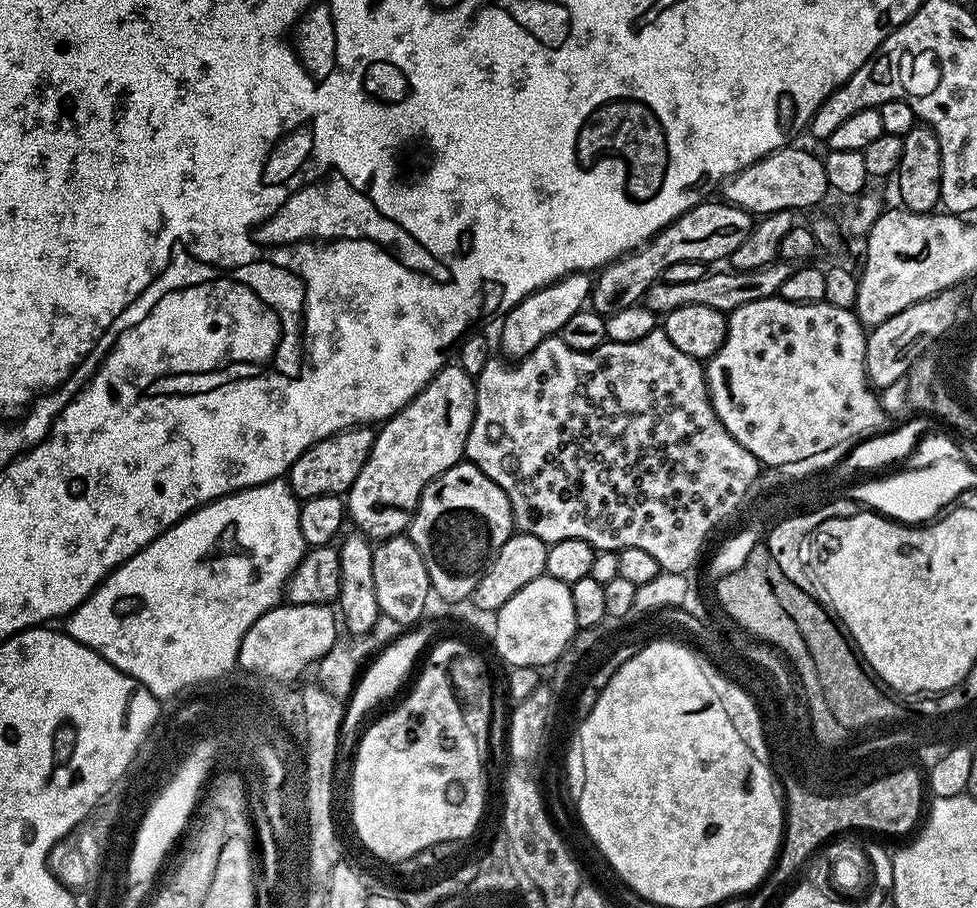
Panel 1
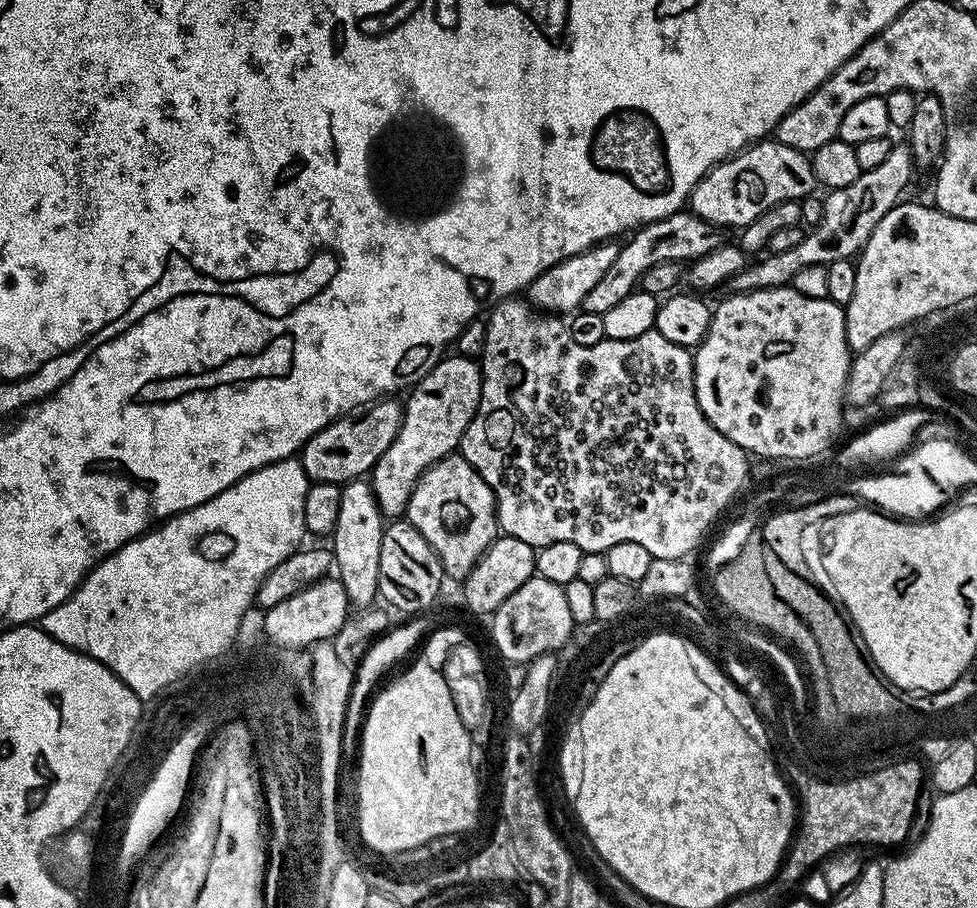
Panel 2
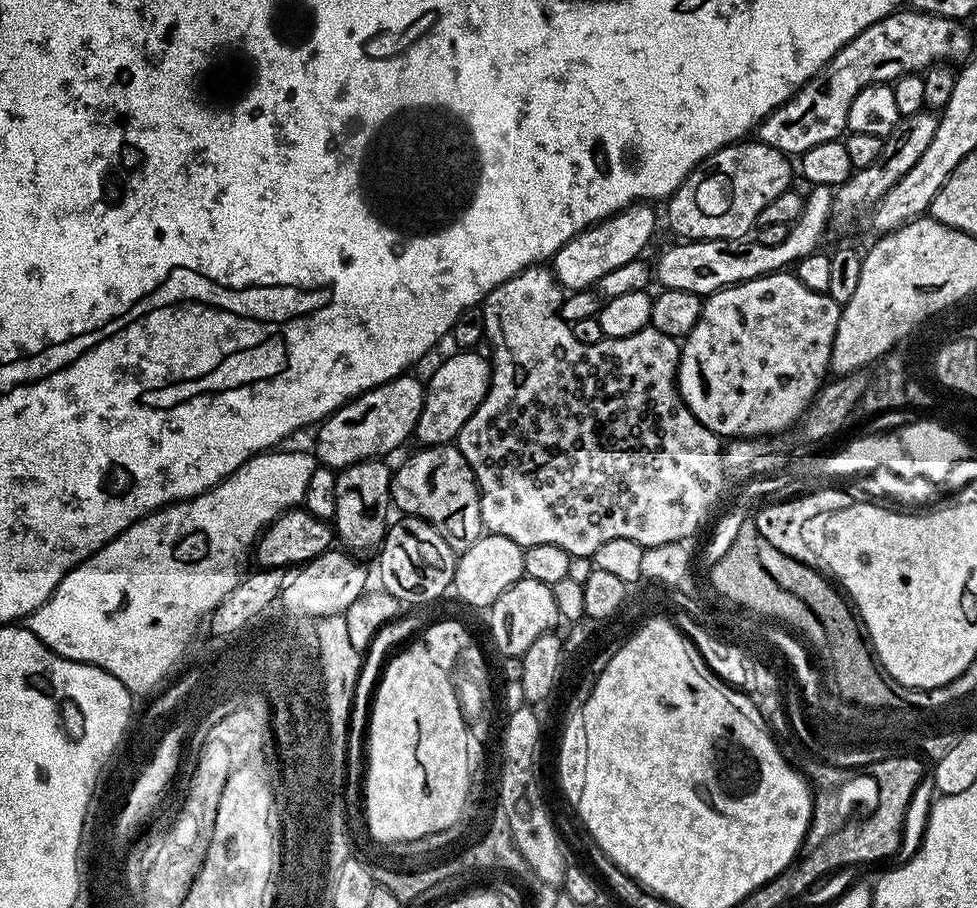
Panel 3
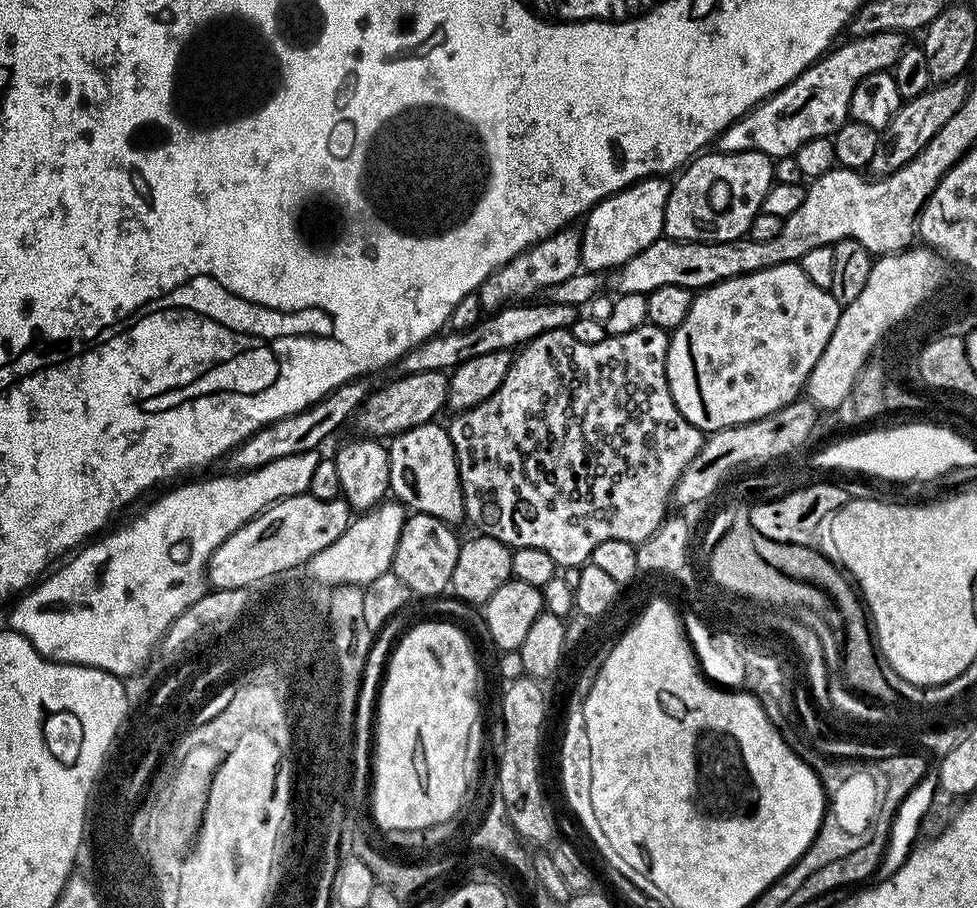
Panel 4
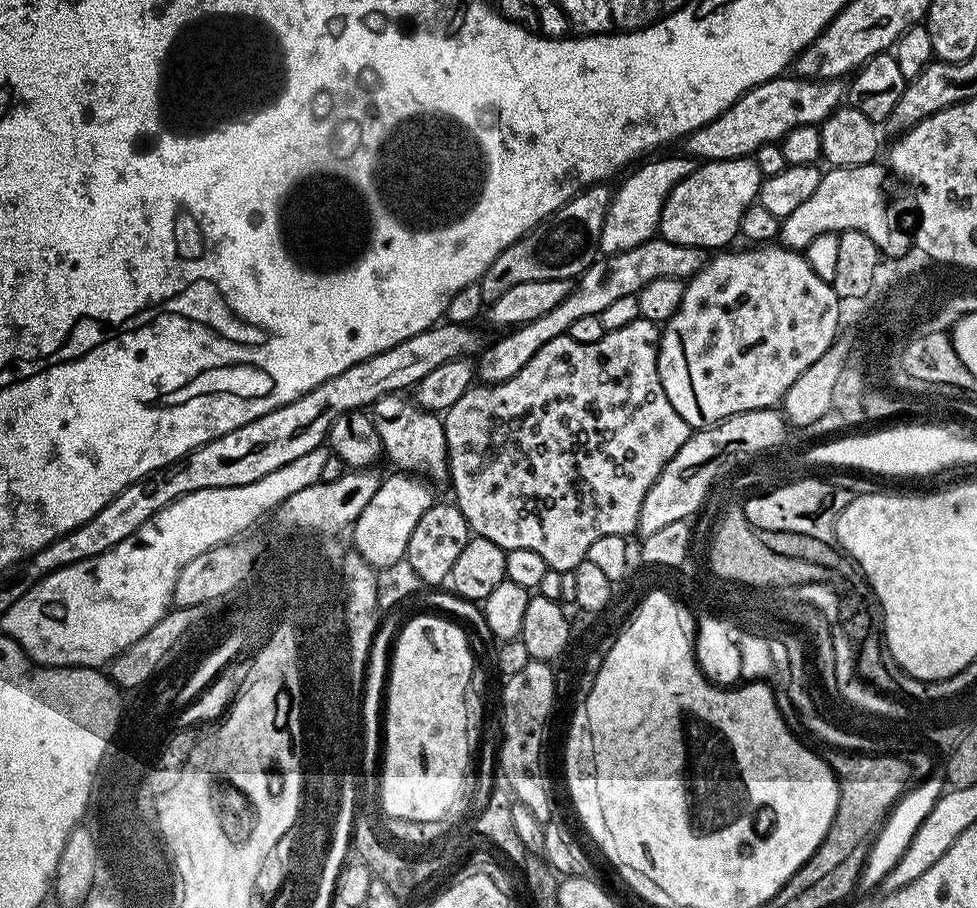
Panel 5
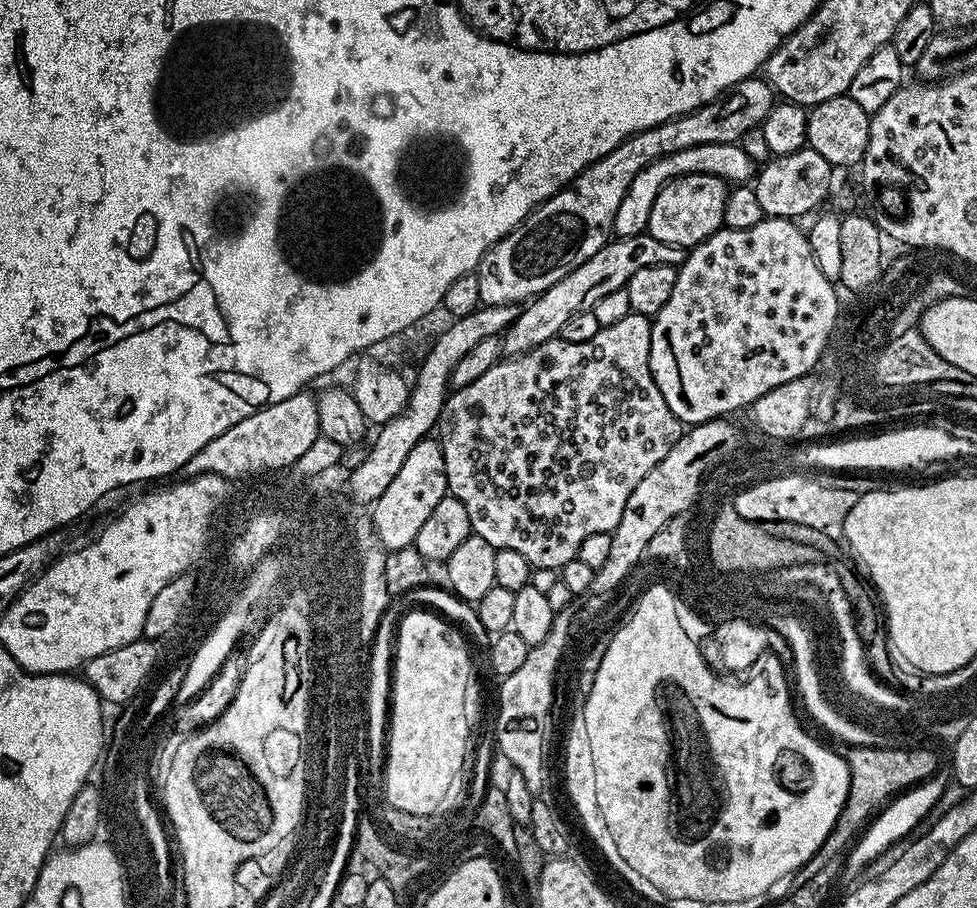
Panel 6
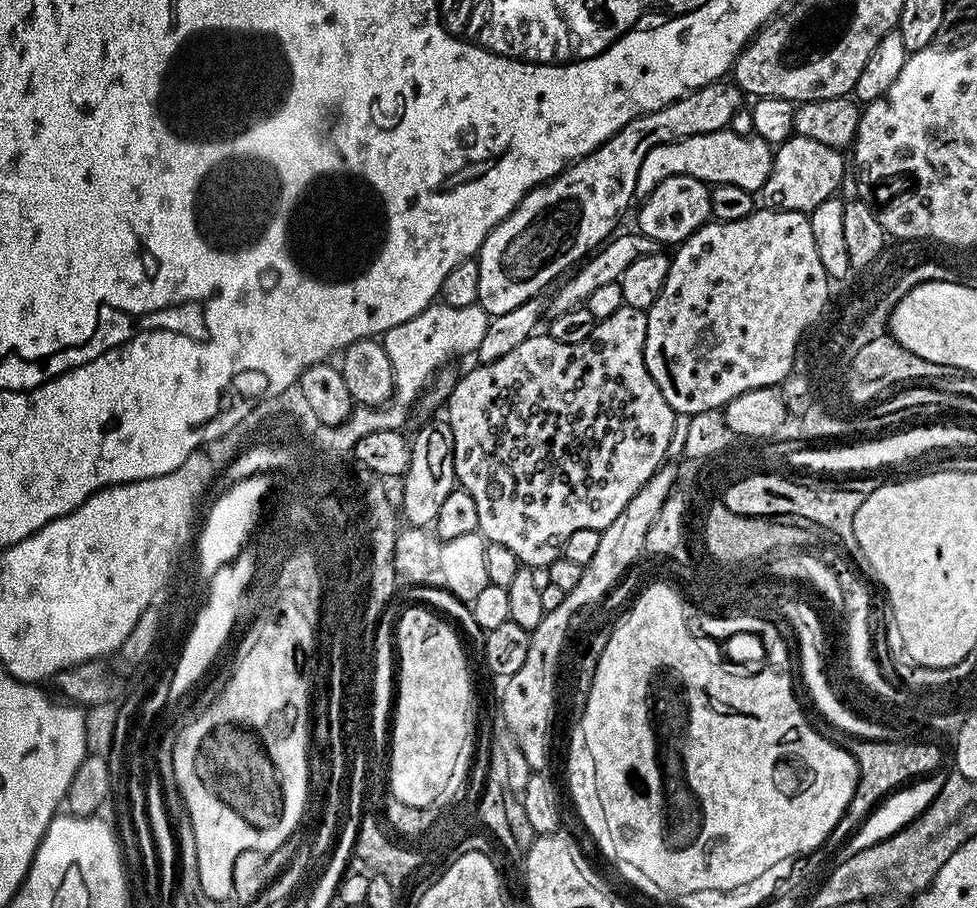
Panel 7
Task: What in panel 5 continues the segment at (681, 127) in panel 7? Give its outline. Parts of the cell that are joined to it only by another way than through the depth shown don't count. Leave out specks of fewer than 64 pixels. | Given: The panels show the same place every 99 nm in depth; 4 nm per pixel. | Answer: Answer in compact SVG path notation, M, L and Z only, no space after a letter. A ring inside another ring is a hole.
M781 74L772 80L754 86L749 92L743 92L738 98L738 102L734 102L734 106L730 106L725 112L718 114L718 118L706 122L706 126L685 136L682 141L683 155L697 162L743 160L751 157L760 147L783 140L786 134L790 134L790 130L794 130L798 126L823 124L827 116L845 99L845 96L846 88L840 80L806 80L792 74ZM598 183L579 192L573 200L563 204L555 216L531 228L518 242L502 250L478 281L485 302L499 298L510 286L518 286L518 282L542 282L542 278L572 280L588 269L597 259L602 226L608 213L610 192L604 188L607 187L603 183Z

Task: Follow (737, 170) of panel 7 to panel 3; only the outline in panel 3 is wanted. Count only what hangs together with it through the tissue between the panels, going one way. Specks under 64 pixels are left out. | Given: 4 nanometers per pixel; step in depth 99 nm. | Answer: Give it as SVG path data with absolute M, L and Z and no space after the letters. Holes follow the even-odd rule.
M648 202L630 204L599 224L571 236L551 257L550 271L555 283L560 283L564 290L588 290L599 285L610 270L618 270L618 266L626 266L626 262L637 259L656 232L656 212L652 208L655 207Z

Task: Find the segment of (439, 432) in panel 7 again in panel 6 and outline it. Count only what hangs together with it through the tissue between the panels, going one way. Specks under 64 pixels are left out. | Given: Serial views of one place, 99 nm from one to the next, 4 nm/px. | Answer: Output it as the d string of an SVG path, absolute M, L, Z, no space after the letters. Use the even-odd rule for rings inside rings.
M425 438L419 440L410 450L406 462L402 462L402 470L394 474L394 482L386 486L384 493L374 501L370 508L370 517L376 525L376 532L385 549L411 548L415 545L418 530L430 518L434 506L448 492L448 479L444 465L444 452L440 448L439 439Z

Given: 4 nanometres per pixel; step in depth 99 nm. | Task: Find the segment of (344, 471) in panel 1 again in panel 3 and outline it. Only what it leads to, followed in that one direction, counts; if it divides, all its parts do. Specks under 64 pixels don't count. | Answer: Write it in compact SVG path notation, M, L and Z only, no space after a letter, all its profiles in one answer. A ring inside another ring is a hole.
M412 374L396 376L377 388L371 388L361 396L353 396L336 412L330 413L315 429L314 455L323 467L341 470L363 460L381 455L380 451L392 452L413 439L416 423L422 414L425 385Z

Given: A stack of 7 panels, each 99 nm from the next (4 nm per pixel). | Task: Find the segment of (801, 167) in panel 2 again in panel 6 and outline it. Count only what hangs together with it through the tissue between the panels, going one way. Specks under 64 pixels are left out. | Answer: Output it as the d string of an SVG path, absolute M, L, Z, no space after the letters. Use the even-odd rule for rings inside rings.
M680 176L662 186L654 206L650 206L647 235L670 246L691 250L724 227L724 211L729 185L717 176Z

